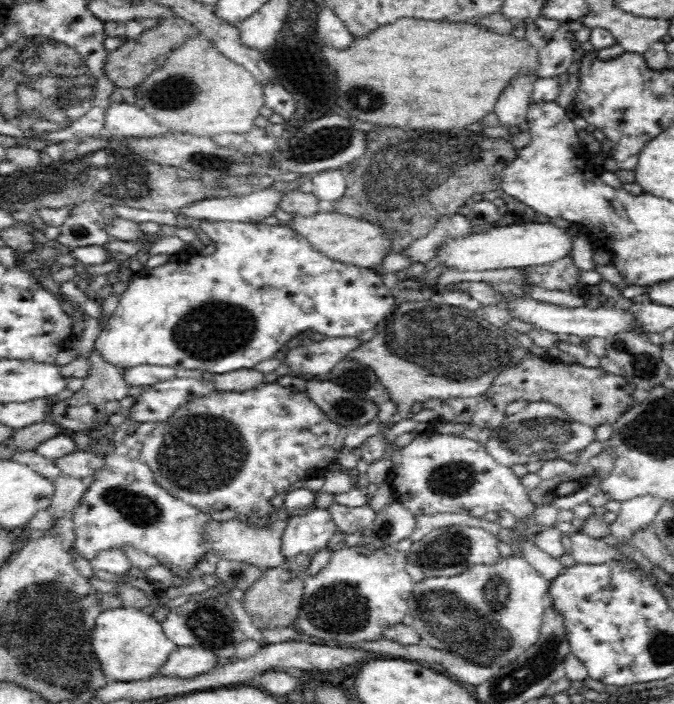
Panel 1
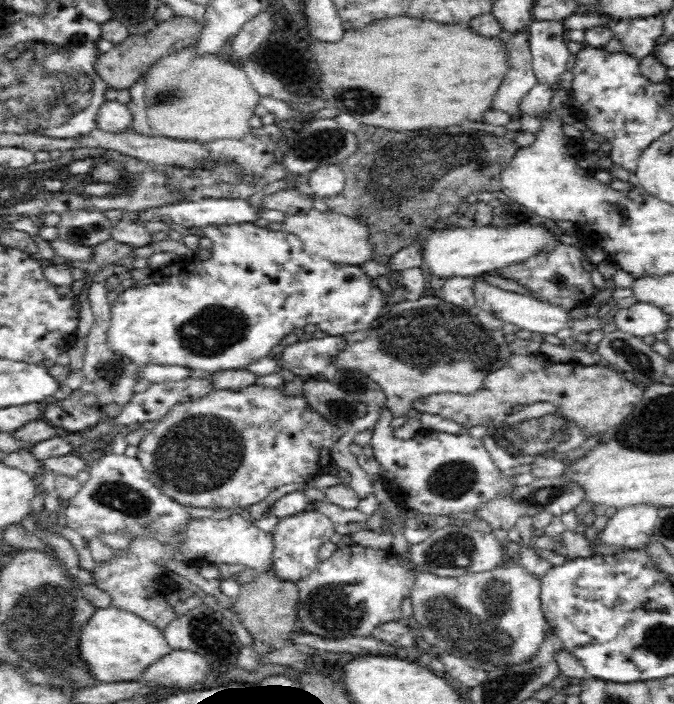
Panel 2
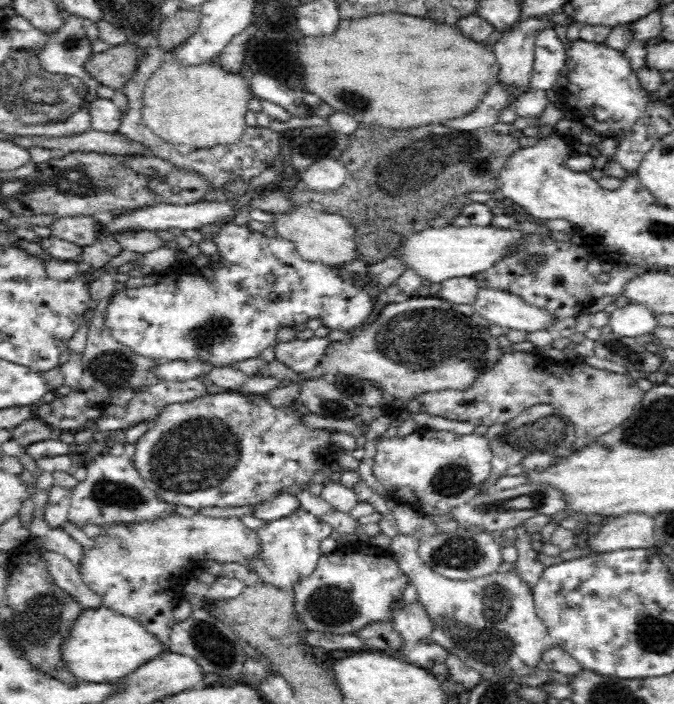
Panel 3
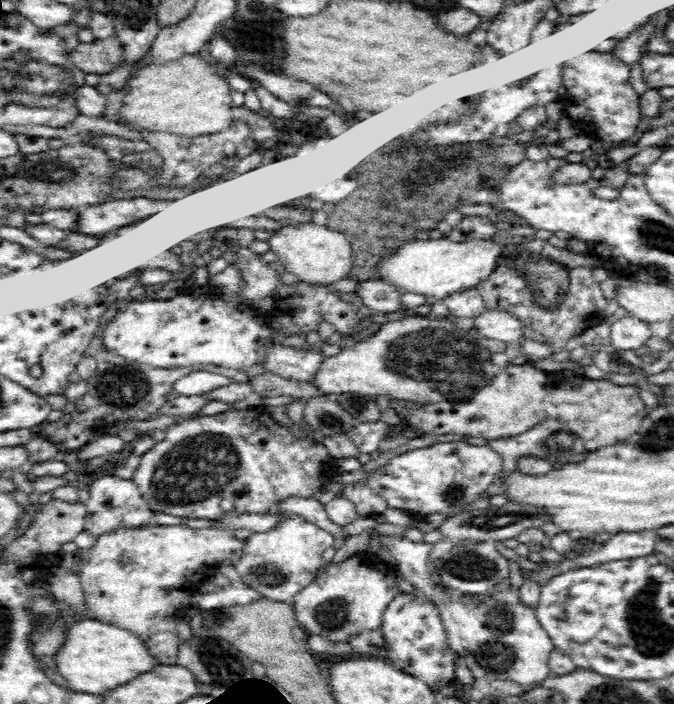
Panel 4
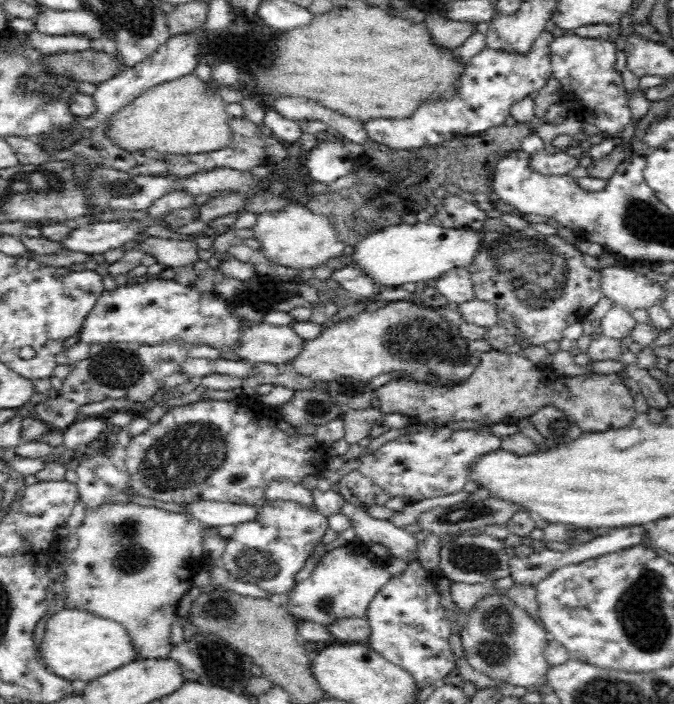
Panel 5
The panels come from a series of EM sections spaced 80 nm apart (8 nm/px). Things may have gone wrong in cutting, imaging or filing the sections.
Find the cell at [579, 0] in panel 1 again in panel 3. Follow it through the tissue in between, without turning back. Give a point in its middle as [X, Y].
[549, 1]

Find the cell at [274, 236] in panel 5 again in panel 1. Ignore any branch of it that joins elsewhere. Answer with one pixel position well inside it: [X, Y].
[359, 243]

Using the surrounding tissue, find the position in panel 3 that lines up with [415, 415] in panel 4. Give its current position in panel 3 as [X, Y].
[408, 400]

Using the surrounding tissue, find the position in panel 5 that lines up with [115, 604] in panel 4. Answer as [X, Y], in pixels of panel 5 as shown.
[110, 592]

